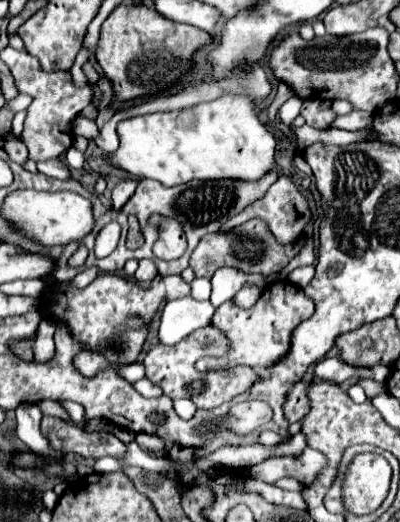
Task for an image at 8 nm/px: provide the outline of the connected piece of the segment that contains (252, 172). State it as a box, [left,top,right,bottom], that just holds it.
[111,96,275,186]

